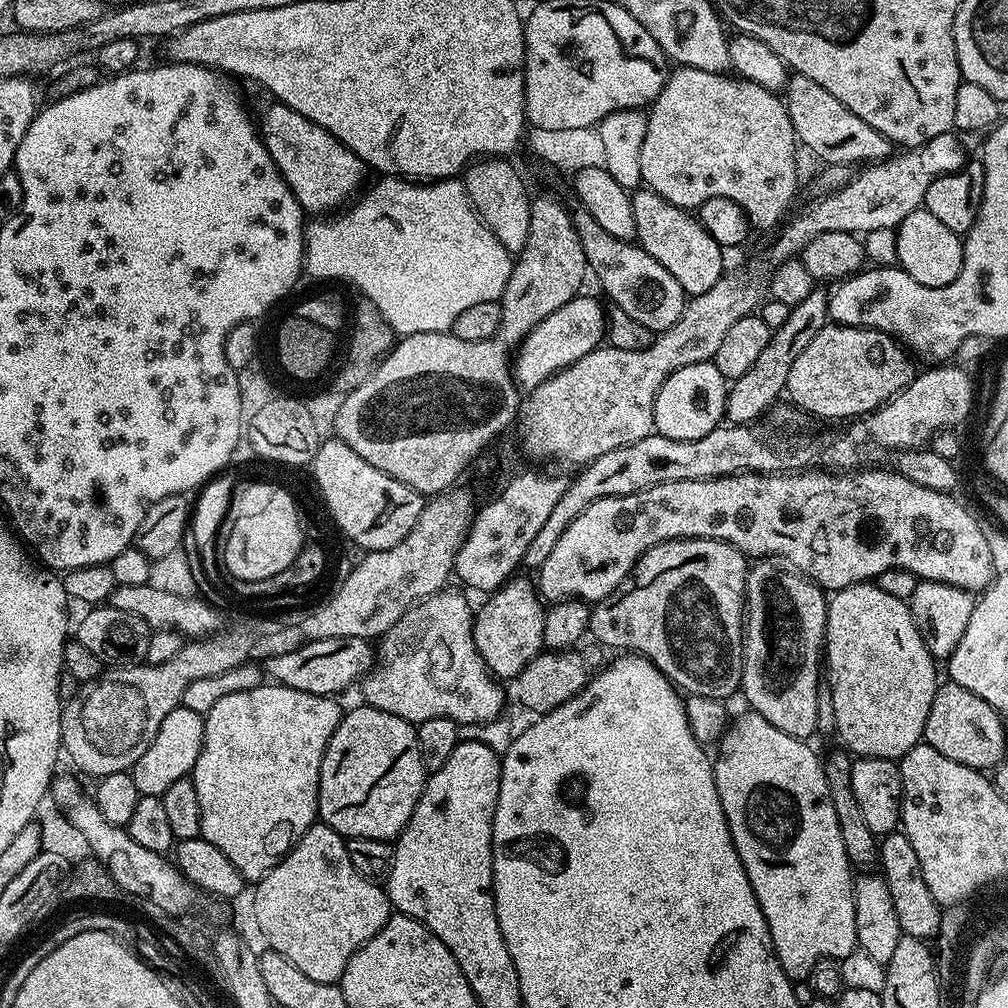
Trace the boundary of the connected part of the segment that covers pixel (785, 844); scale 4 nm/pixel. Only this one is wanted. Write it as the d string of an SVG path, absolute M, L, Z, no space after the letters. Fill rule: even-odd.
M744 710L724 729L715 749L716 756L714 752L718 798L726 814L732 841L766 918L772 949L780 959L782 970L793 982L807 981L821 960L839 962L858 948L852 893L854 868L848 859L837 815L830 802L824 761L820 756L816 757L810 745L790 734L782 734L782 730L778 730L778 726L770 726L762 714Z

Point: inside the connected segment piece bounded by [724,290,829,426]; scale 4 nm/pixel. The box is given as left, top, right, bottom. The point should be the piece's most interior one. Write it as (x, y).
(748, 397)

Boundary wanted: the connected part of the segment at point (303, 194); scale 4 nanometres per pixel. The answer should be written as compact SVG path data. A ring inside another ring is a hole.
M279 102L268 103L272 104L264 104L260 108L260 120L258 116L260 140L266 146L270 158L274 158L274 166L278 166L286 186L290 186L300 207L308 214L332 214L343 209L365 187L366 165L358 158L358 154L354 154L354 150L342 146L342 142L338 142L330 130L310 122L310 118L302 118L302 114L298 114L298 110L290 110L290 106Z

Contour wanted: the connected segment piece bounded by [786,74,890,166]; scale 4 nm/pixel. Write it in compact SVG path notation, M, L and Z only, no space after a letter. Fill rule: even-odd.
M789 75L786 85L786 107L797 141L813 151L825 165L847 164L864 166L869 162L879 162L889 155L890 141L874 126L866 126L858 114L850 114L834 94L822 90L818 82L810 82L805 76ZM868 160L868 161L867 161ZM860 164L860 165L856 165Z

